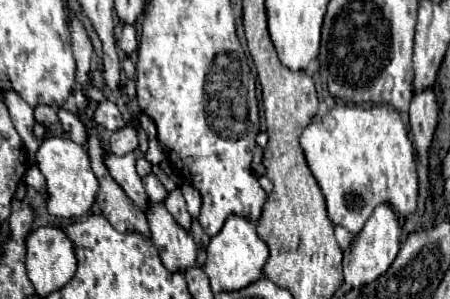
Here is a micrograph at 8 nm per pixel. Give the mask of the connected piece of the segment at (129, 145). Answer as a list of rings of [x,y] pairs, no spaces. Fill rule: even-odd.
[[[131,125],[115,131],[109,139],[109,149],[113,155],[119,155],[119,157],[135,151],[137,149],[137,131]]]

